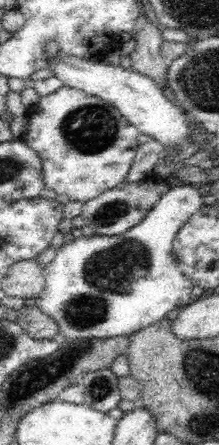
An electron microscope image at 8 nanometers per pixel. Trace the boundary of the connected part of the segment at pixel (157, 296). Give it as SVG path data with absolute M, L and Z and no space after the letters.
M174 185L150 210L140 224L117 236L84 235L56 249L54 260L44 266L45 287L35 305L58 323L58 338L105 339L128 336L166 319L170 310L180 309L194 300L191 284L180 271L173 253L173 240L188 219L202 206L203 196L192 185Z

